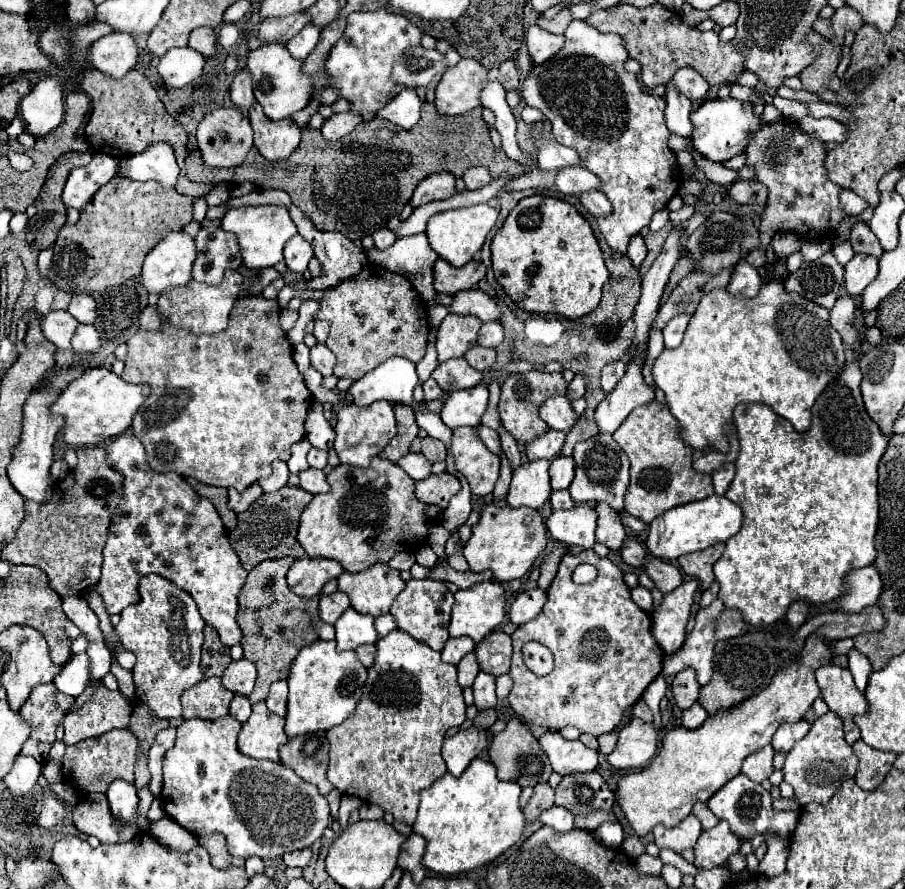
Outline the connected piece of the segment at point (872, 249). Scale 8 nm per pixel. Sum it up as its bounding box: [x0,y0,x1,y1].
[850,222,884,258]

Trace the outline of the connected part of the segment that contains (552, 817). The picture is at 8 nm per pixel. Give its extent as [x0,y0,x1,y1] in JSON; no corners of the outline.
[540,806,574,832]

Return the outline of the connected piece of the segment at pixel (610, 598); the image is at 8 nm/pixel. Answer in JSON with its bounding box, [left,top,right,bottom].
[508,550,664,736]

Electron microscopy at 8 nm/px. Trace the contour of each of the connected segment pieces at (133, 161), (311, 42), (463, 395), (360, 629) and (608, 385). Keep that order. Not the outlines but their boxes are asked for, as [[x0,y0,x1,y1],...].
[[118,144,178,188],[286,24,320,60],[440,384,488,430],[334,608,378,650],[602,358,626,392]]

